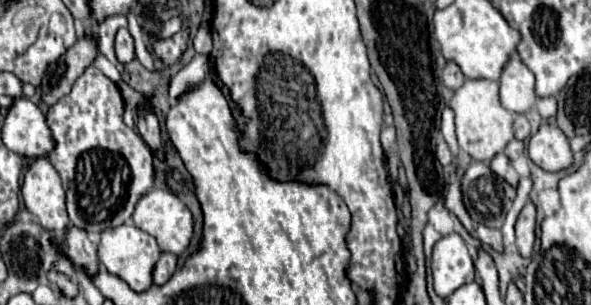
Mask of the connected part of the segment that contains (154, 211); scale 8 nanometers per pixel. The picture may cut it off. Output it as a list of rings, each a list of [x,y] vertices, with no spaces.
[[[152,189],[150,193],[146,193],[138,205],[136,205],[136,211],[134,211],[134,223],[150,233],[162,251],[168,251],[168,253],[176,253],[180,255],[182,251],[186,251],[186,247],[190,245],[192,241],[192,233],[194,233],[194,217],[190,213],[190,209],[170,191],[162,191],[162,189]]]

